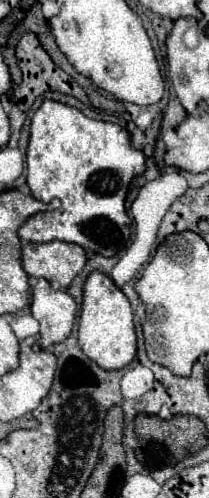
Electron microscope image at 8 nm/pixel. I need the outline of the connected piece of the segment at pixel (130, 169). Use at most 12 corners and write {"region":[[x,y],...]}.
{"region":[[46,99],[26,155],[20,227],[104,257],[128,245],[146,169],[128,129]]}

